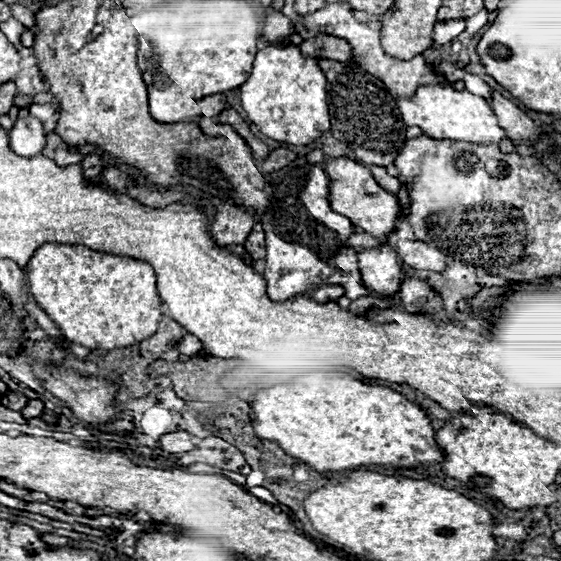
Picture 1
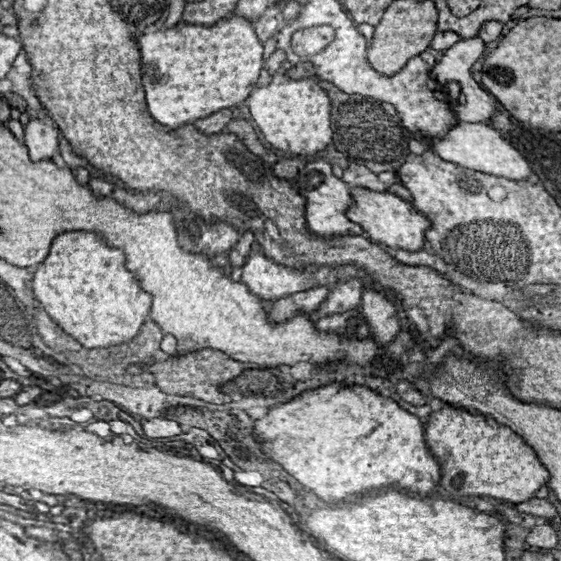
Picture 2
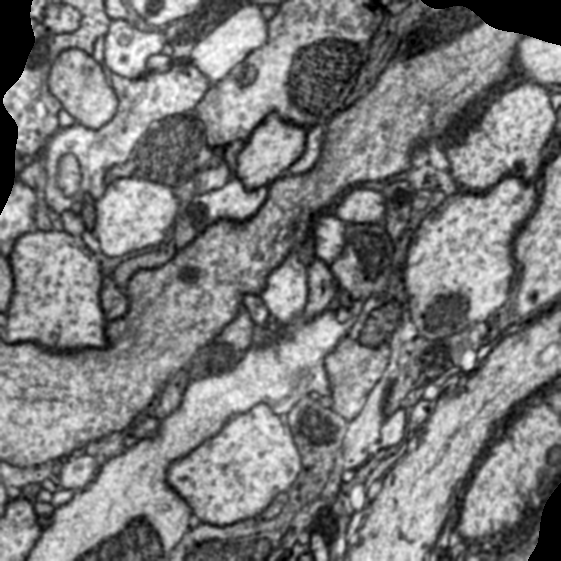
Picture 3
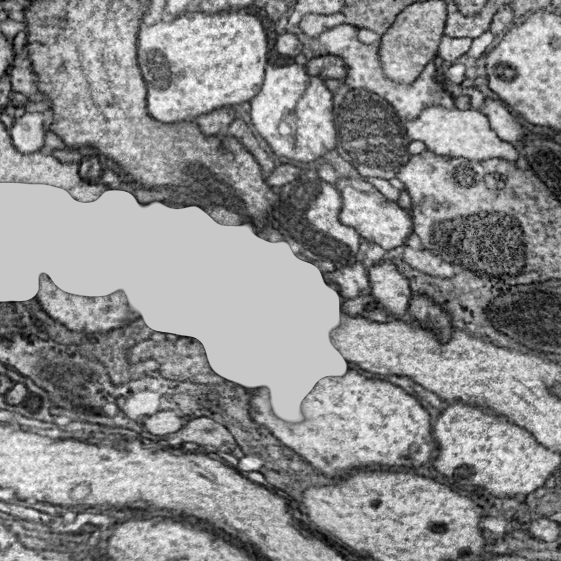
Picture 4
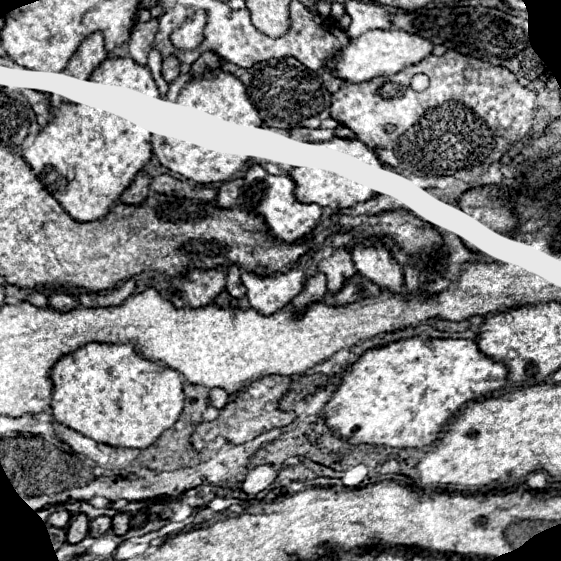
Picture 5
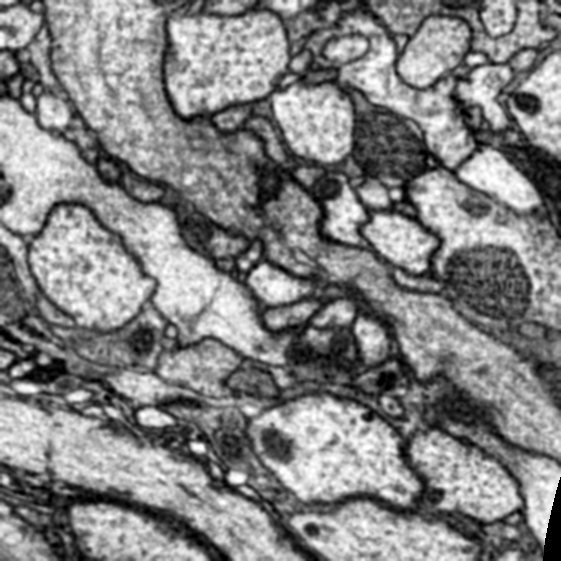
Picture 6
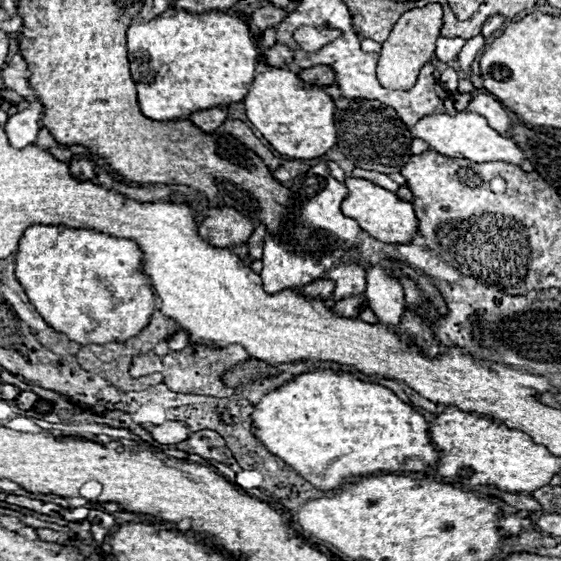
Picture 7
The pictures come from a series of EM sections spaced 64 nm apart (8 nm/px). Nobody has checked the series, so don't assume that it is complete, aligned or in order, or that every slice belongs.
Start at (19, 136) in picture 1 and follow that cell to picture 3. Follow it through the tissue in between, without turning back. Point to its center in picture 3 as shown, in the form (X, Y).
(77, 473)

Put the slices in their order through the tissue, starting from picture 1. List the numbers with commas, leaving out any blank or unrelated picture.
1, 4, 7, 5, 2, 6, 3

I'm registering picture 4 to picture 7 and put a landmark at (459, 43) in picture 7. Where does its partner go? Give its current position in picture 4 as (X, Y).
(465, 42)

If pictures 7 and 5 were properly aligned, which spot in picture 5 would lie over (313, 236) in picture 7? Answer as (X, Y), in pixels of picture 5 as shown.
(281, 240)

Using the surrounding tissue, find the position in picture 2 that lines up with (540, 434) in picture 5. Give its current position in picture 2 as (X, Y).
(432, 547)

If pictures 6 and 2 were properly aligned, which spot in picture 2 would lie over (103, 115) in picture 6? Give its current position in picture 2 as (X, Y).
(91, 138)

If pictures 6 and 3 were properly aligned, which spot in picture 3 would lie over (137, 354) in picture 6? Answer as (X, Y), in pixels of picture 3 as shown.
(326, 435)

